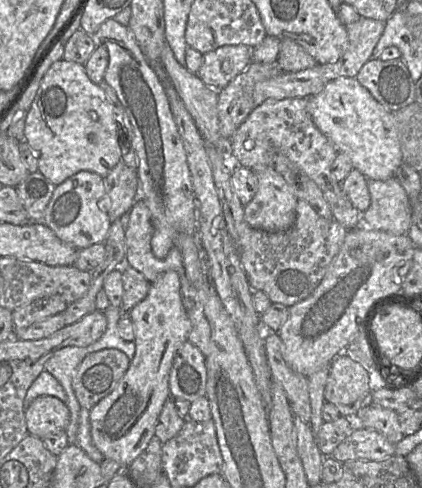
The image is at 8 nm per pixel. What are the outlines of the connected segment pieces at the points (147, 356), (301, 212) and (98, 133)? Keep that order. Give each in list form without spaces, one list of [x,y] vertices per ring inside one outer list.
[[[173,270],[159,275],[150,285],[147,296],[127,314],[134,327],[135,354],[129,368],[115,389],[101,399],[90,411],[91,436],[96,448],[105,458],[122,465],[125,469],[146,449],[155,435],[155,426],[164,403],[171,397],[169,376],[174,356],[188,339],[191,323],[184,309],[180,294],[180,278]]]
[[[297,199],[296,218],[293,225],[285,231],[267,232],[255,228],[244,230],[239,239],[239,256],[248,283],[253,291],[263,291],[271,303],[280,303],[287,307],[309,296],[323,279],[328,266],[339,252],[347,229],[334,218],[327,219],[318,213],[303,199]]]
[[[65,59],[55,62],[43,77],[24,127],[24,140],[38,161],[38,171],[55,186],[80,171],[90,171],[105,178],[122,160],[121,136],[114,120],[114,105],[102,88],[93,83],[84,65]]]

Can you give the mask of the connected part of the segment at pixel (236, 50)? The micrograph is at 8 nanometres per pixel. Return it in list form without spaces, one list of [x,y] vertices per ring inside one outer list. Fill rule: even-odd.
[[[243,44],[225,45],[203,55],[197,75],[206,85],[220,90],[250,63],[251,48]]]

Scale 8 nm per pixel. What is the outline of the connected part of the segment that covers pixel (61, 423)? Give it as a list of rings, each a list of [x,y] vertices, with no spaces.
[[[51,395],[35,398],[25,410],[28,433],[44,439],[66,431],[70,421],[67,405]]]

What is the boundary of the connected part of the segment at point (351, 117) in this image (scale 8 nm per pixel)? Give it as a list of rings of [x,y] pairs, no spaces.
[[[354,77],[330,81],[321,92],[308,97],[308,111],[316,127],[338,152],[350,158],[353,168],[367,179],[387,180],[403,163],[393,112],[376,101]]]

